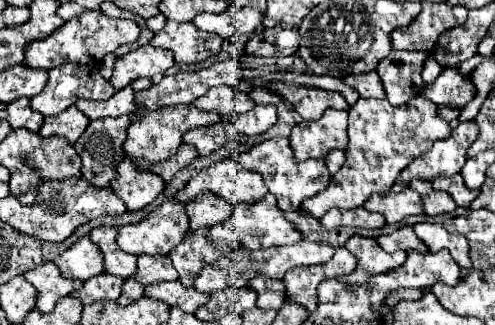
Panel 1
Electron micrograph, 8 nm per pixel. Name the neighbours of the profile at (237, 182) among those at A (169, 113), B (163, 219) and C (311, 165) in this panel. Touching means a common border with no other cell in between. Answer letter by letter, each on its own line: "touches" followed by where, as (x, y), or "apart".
A: apart
B: touches (179, 200)
C: touches (255, 172)

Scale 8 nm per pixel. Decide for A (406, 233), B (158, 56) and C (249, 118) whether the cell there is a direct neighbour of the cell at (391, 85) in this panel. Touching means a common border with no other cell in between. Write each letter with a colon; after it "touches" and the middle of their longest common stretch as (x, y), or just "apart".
A: apart
B: apart
C: apart

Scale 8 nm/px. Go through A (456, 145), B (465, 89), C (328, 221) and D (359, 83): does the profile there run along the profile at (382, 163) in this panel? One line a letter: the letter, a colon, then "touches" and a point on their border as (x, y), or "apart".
A: touches (419, 156)
B: touches (431, 100)
C: touches (331, 208)
D: touches (373, 98)

